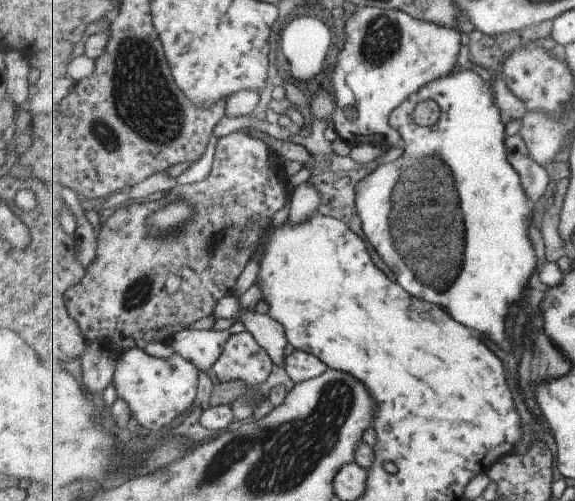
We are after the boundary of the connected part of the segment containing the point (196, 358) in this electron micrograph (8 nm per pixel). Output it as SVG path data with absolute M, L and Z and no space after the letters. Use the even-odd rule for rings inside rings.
M184 329L174 335L169 342L176 353L197 366L201 372L211 373L214 363L222 356L231 336L228 329L209 331Z

